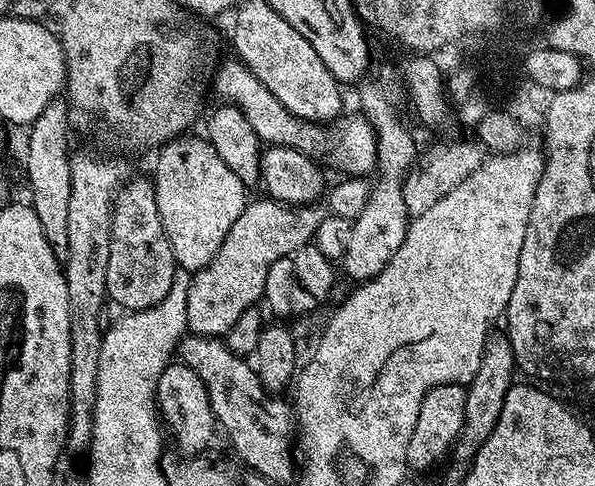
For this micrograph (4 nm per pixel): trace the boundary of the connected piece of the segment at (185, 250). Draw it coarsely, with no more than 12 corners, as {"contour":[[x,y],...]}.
{"contour":[[205,137],[169,140],[151,175],[182,271],[203,270],[246,185]]}

